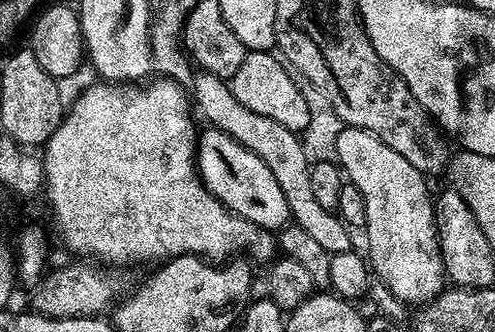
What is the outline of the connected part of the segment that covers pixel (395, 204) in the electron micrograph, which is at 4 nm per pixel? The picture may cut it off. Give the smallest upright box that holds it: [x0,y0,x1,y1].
[336,127,448,307]

